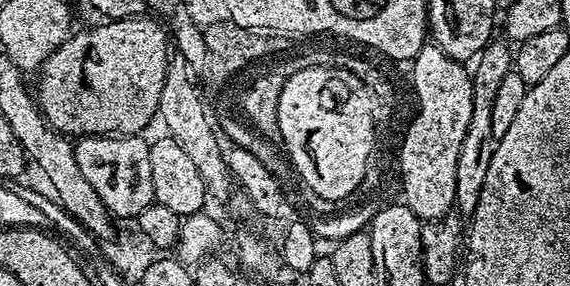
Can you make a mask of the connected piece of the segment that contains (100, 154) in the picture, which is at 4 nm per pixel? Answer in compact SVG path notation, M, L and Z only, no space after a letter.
M104 133L102 135L89 135L80 138L80 143L74 144L77 163L83 170L83 176L97 189L108 210L114 215L132 215L138 217L143 211L149 209L156 202L157 192L155 190L155 160L153 158L153 147L143 140L138 134L120 135L118 133Z

